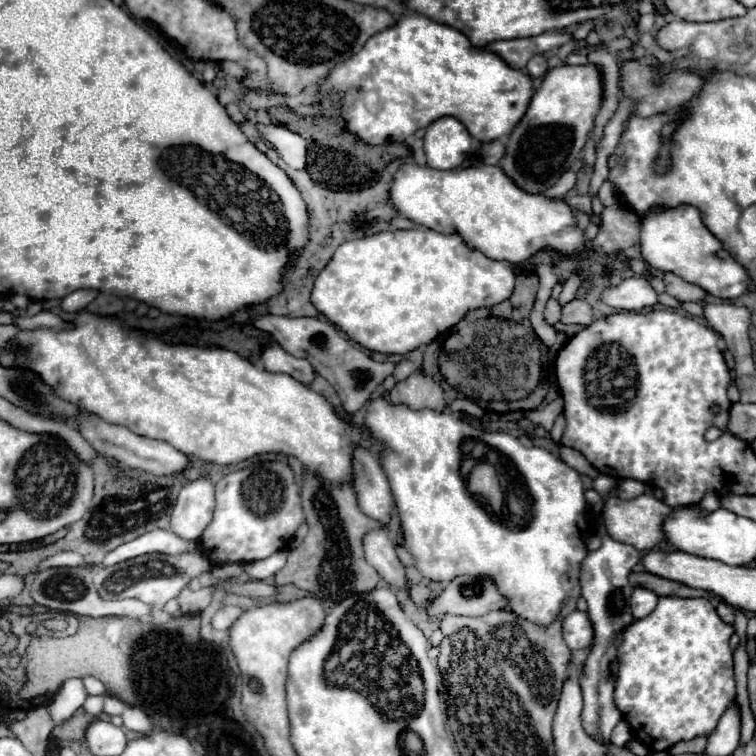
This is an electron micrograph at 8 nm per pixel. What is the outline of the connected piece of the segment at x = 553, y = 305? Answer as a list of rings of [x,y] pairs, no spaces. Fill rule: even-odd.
[[[549,298],[547,304],[545,304],[545,310],[543,310],[543,318],[547,324],[557,324],[559,322],[559,316],[561,316],[561,306],[555,298]]]

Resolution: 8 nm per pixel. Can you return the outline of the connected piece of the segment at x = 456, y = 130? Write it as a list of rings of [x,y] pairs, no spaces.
[[[443,116],[427,126],[423,140],[427,164],[435,170],[453,170],[471,154],[471,134],[451,116]]]

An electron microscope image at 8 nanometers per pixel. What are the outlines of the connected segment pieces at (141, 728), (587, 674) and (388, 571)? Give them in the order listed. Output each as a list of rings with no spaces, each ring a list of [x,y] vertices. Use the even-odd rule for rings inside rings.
[[[127,706],[127,710],[121,714],[121,718],[123,718],[123,726],[133,732],[139,732],[139,734],[151,732],[151,720],[147,718],[145,712],[141,712],[135,706]]]
[[[602,515],[600,519],[599,535],[603,538],[603,544],[601,544],[601,548],[591,550],[585,556],[585,560],[581,562],[581,576],[579,576],[581,596],[587,602],[587,616],[593,626],[593,642],[589,646],[589,656],[583,662],[583,672],[581,672],[579,684],[581,684],[581,694],[583,694],[583,712],[581,712],[583,728],[593,738],[599,738],[605,744],[609,744],[613,728],[623,718],[623,714],[619,712],[619,708],[613,702],[613,690],[615,690],[615,680],[617,680],[617,670],[619,670],[617,642],[619,642],[621,634],[625,632],[625,628],[635,622],[631,608],[629,608],[633,588],[629,586],[627,576],[633,570],[633,566],[639,562],[641,554],[635,546],[613,540],[607,534]],[[595,716],[597,716],[597,726],[593,722]]]
[[[385,528],[369,530],[363,536],[363,550],[367,562],[379,572],[379,576],[393,588],[407,588],[407,576],[405,568],[401,566],[395,544]]]

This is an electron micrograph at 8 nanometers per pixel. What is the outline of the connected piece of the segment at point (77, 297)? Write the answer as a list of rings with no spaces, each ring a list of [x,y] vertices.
[[[75,290],[63,298],[61,308],[69,314],[75,314],[75,312],[83,310],[97,294],[99,294],[99,290]]]

